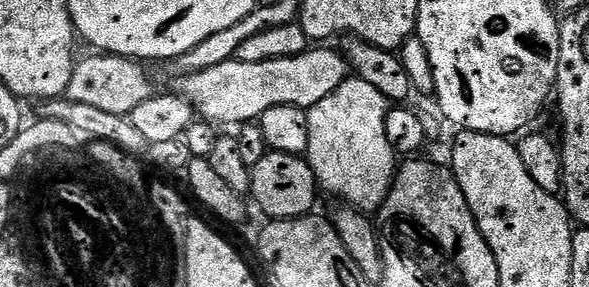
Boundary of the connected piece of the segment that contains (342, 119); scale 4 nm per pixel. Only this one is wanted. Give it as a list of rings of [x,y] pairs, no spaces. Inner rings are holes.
[[[348,78],[324,102],[316,102],[308,110],[308,126],[310,137],[305,155],[310,161],[310,169],[314,171],[314,179],[323,189],[326,188],[334,196],[339,196],[339,201],[353,206],[367,214],[381,208],[390,188],[394,185],[396,175],[396,153],[394,147],[386,137],[386,119],[392,104],[380,90],[376,90],[371,83],[357,78]]]

